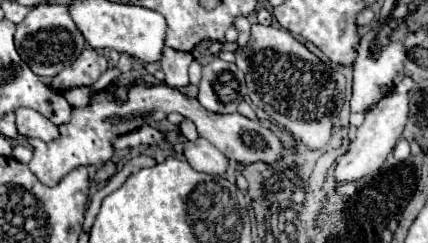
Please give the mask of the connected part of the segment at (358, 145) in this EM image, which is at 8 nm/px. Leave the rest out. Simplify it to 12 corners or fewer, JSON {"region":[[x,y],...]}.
{"region":[[410,79],[366,113],[332,181],[372,175],[408,119]]}

